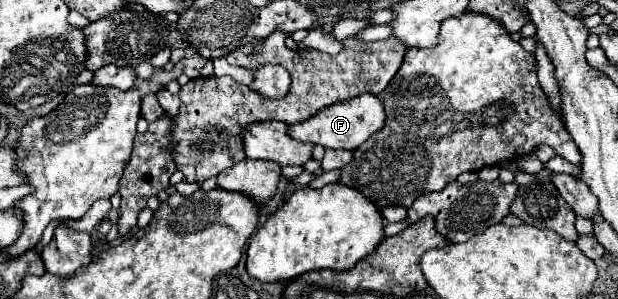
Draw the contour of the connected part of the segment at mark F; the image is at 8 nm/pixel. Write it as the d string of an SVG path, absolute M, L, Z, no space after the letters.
M360 94L356 98L348 98L348 100L322 108L318 114L310 116L306 122L288 124L288 136L300 142L320 144L324 148L356 150L356 146L360 146L360 142L364 142L368 136L378 132L380 126L384 126L384 122L386 122L386 114L384 114L382 102L374 94Z

